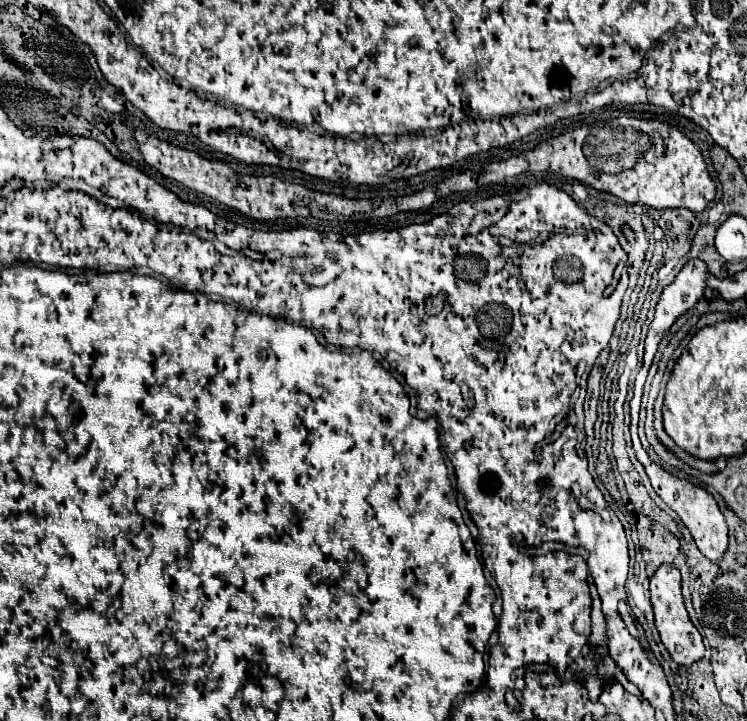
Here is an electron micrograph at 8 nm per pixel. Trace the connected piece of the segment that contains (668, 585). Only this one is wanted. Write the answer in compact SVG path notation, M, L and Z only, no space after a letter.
M660 565L650 577L650 601L654 609L654 625L660 633L664 647L668 649L672 661L678 665L692 665L704 657L704 643L698 629L692 625L688 611L684 607L684 597L680 591L680 571L672 565Z

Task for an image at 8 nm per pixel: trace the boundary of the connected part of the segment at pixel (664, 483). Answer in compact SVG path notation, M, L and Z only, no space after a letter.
M636 377L636 385L634 385L634 397L630 401L630 415L632 415L632 421L630 421L630 433L632 433L632 443L634 443L634 451L636 451L636 457L638 461L644 465L648 477L650 477L650 483L652 483L652 489L656 491L656 495L674 511L678 513L680 521L688 527L688 531L692 533L698 549L712 561L720 559L728 547L728 525L724 521L724 515L722 511L718 509L716 505L716 499L704 491L702 487L686 481L686 479L680 479L668 471L664 471L662 467L658 467L650 457L648 453L644 451L640 439L638 439L638 411L640 411L640 399L642 399L642 387L644 387L644 381L646 377Z

